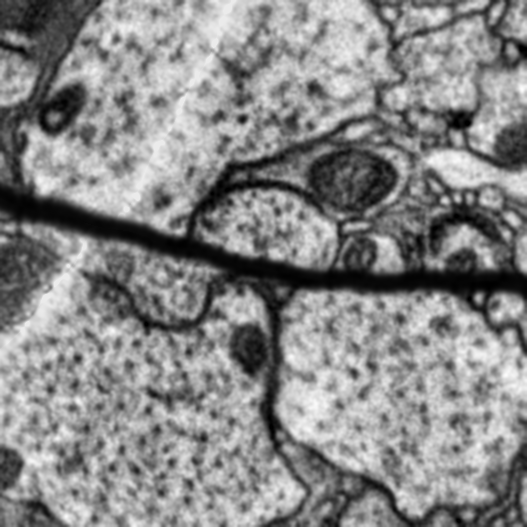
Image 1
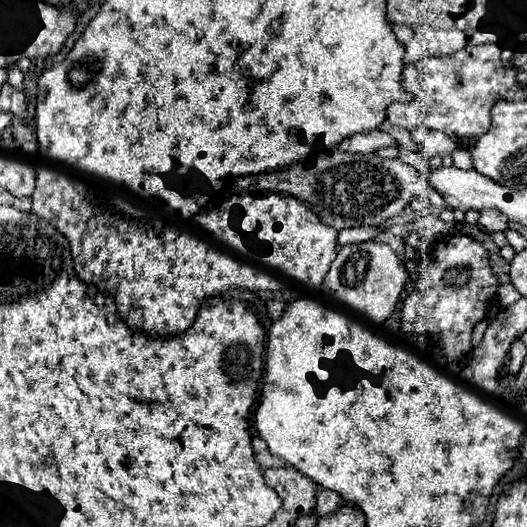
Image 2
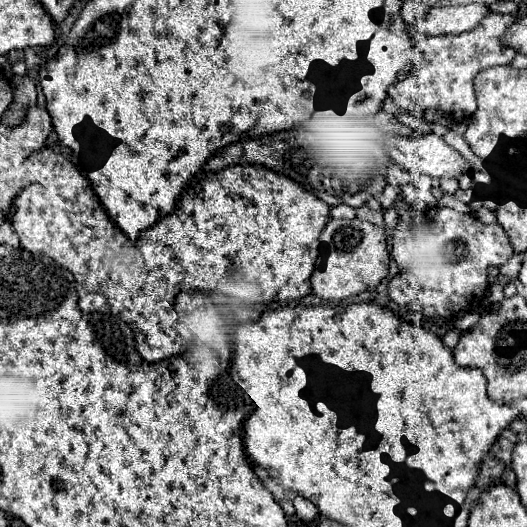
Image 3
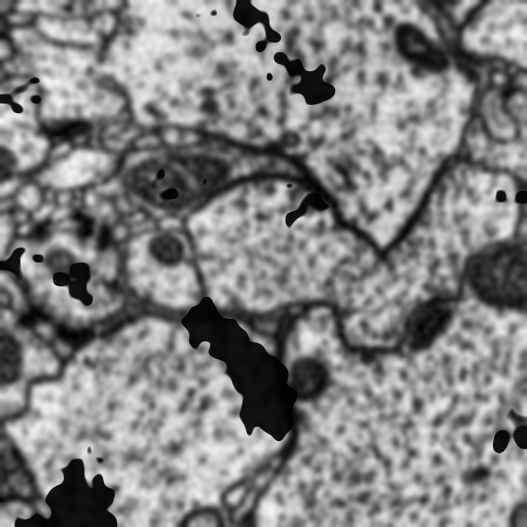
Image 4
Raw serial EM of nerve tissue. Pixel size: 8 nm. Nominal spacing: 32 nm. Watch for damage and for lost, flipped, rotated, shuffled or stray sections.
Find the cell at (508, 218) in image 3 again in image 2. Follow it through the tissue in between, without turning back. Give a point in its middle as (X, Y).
(523, 266)

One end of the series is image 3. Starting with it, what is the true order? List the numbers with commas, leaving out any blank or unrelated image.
3, 4, 1, 2

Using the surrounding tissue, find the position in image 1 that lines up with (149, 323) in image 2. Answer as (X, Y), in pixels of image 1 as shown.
(163, 310)

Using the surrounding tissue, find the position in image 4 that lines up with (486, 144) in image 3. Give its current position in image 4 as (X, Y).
(28, 155)

